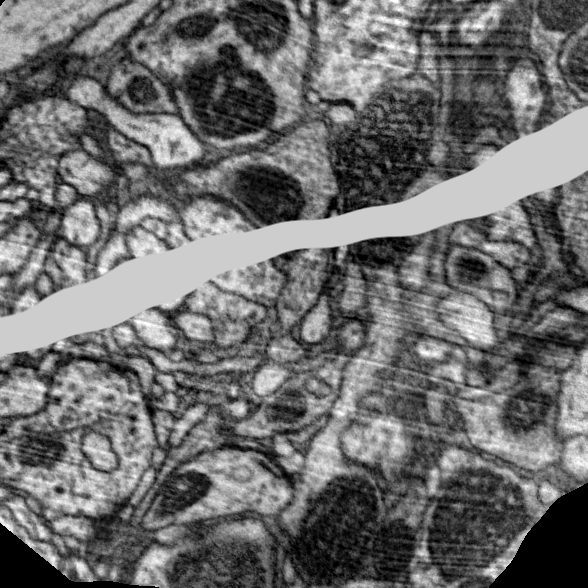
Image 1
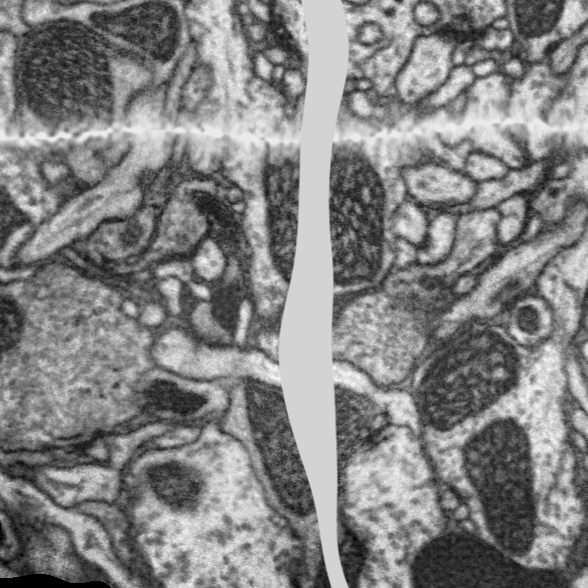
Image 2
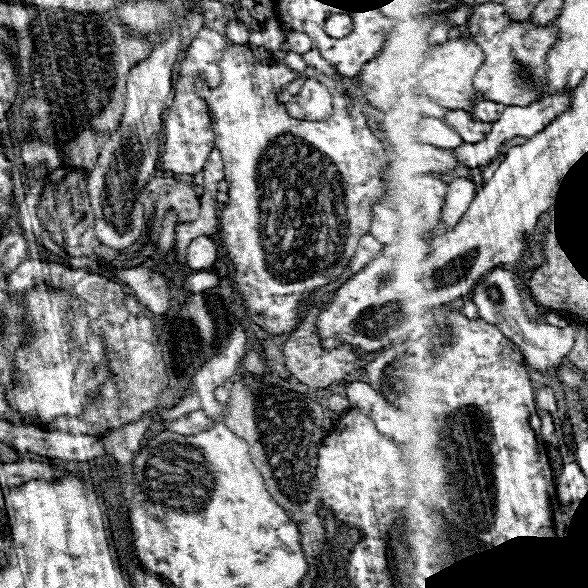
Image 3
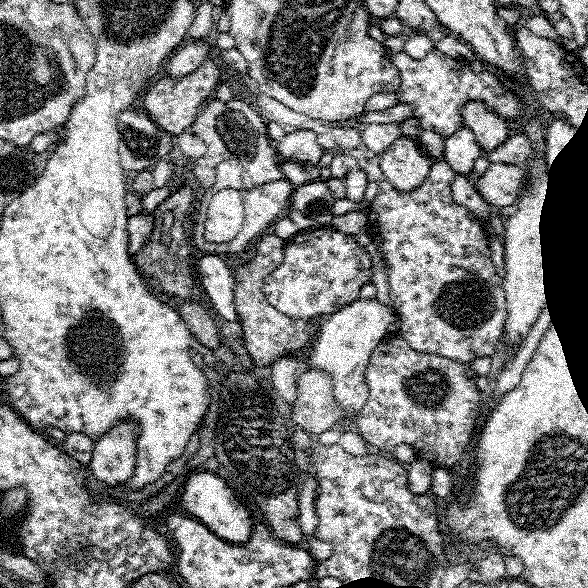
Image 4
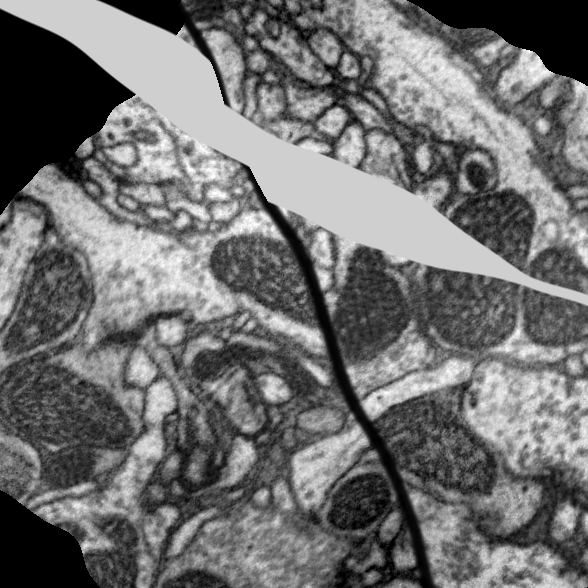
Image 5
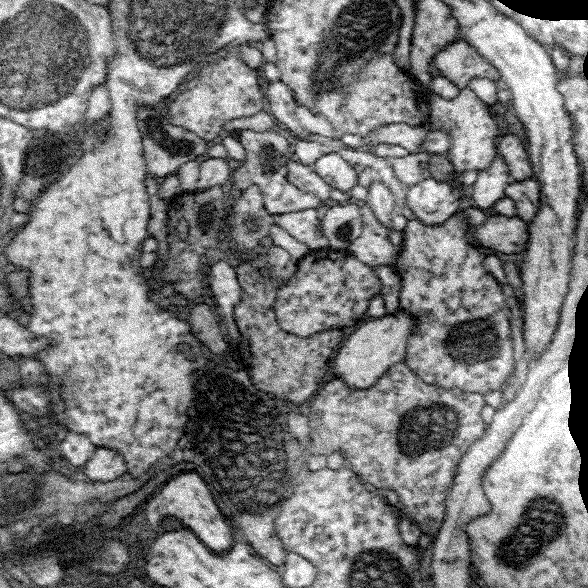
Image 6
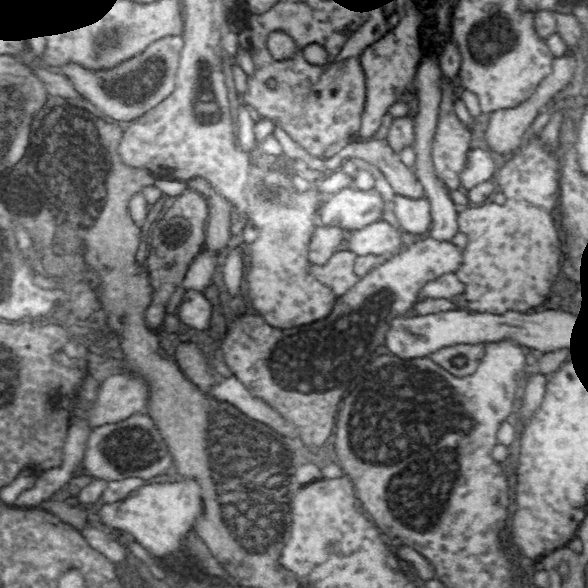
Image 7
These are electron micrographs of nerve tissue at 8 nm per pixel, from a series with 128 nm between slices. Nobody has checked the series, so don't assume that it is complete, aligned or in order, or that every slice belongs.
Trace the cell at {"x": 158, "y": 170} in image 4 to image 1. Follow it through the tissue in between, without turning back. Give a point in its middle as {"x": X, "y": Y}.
{"x": 282, "y": 445}

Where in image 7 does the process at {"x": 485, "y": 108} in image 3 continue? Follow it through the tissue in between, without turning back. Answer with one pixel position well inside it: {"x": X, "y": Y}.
{"x": 480, "y": 194}

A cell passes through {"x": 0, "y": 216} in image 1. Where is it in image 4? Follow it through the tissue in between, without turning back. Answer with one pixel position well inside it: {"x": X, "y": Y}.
{"x": 460, "y": 150}

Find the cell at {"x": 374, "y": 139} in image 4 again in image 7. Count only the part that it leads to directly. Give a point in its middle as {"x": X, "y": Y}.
{"x": 405, "y": 181}

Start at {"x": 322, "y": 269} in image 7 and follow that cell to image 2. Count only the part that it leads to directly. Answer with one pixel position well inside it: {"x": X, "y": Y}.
{"x": 406, "y": 253}

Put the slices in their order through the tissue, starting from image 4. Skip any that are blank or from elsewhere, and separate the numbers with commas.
4, 6, 1, 7, 5, 2, 3

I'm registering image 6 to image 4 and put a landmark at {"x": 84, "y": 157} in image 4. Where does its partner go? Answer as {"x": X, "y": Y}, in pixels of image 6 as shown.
{"x": 113, "y": 157}

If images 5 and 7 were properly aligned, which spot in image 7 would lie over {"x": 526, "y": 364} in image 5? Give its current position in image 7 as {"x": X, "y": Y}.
{"x": 364, "y": 508}

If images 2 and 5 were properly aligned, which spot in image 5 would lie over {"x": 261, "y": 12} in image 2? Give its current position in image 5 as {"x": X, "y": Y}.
{"x": 107, "y": 184}

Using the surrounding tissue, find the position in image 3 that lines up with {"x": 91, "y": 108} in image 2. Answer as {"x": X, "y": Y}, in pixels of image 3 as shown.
{"x": 99, "y": 102}

